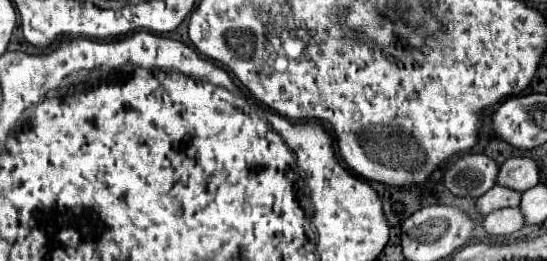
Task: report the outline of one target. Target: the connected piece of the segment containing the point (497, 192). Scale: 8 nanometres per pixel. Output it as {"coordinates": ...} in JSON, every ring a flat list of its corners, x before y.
{"coordinates":[[501,185,491,187,485,195,481,195,477,199,477,209,483,215,489,215,495,209,503,209,503,207,511,207,511,205,519,205,523,193,515,193,515,189,507,189]]}

